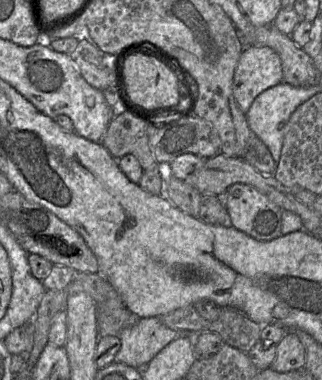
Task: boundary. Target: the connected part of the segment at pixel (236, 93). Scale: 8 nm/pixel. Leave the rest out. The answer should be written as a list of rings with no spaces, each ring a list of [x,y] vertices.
[[[247,46],[234,71],[232,95],[246,115],[255,98],[282,82],[282,65],[278,54],[266,46]]]

